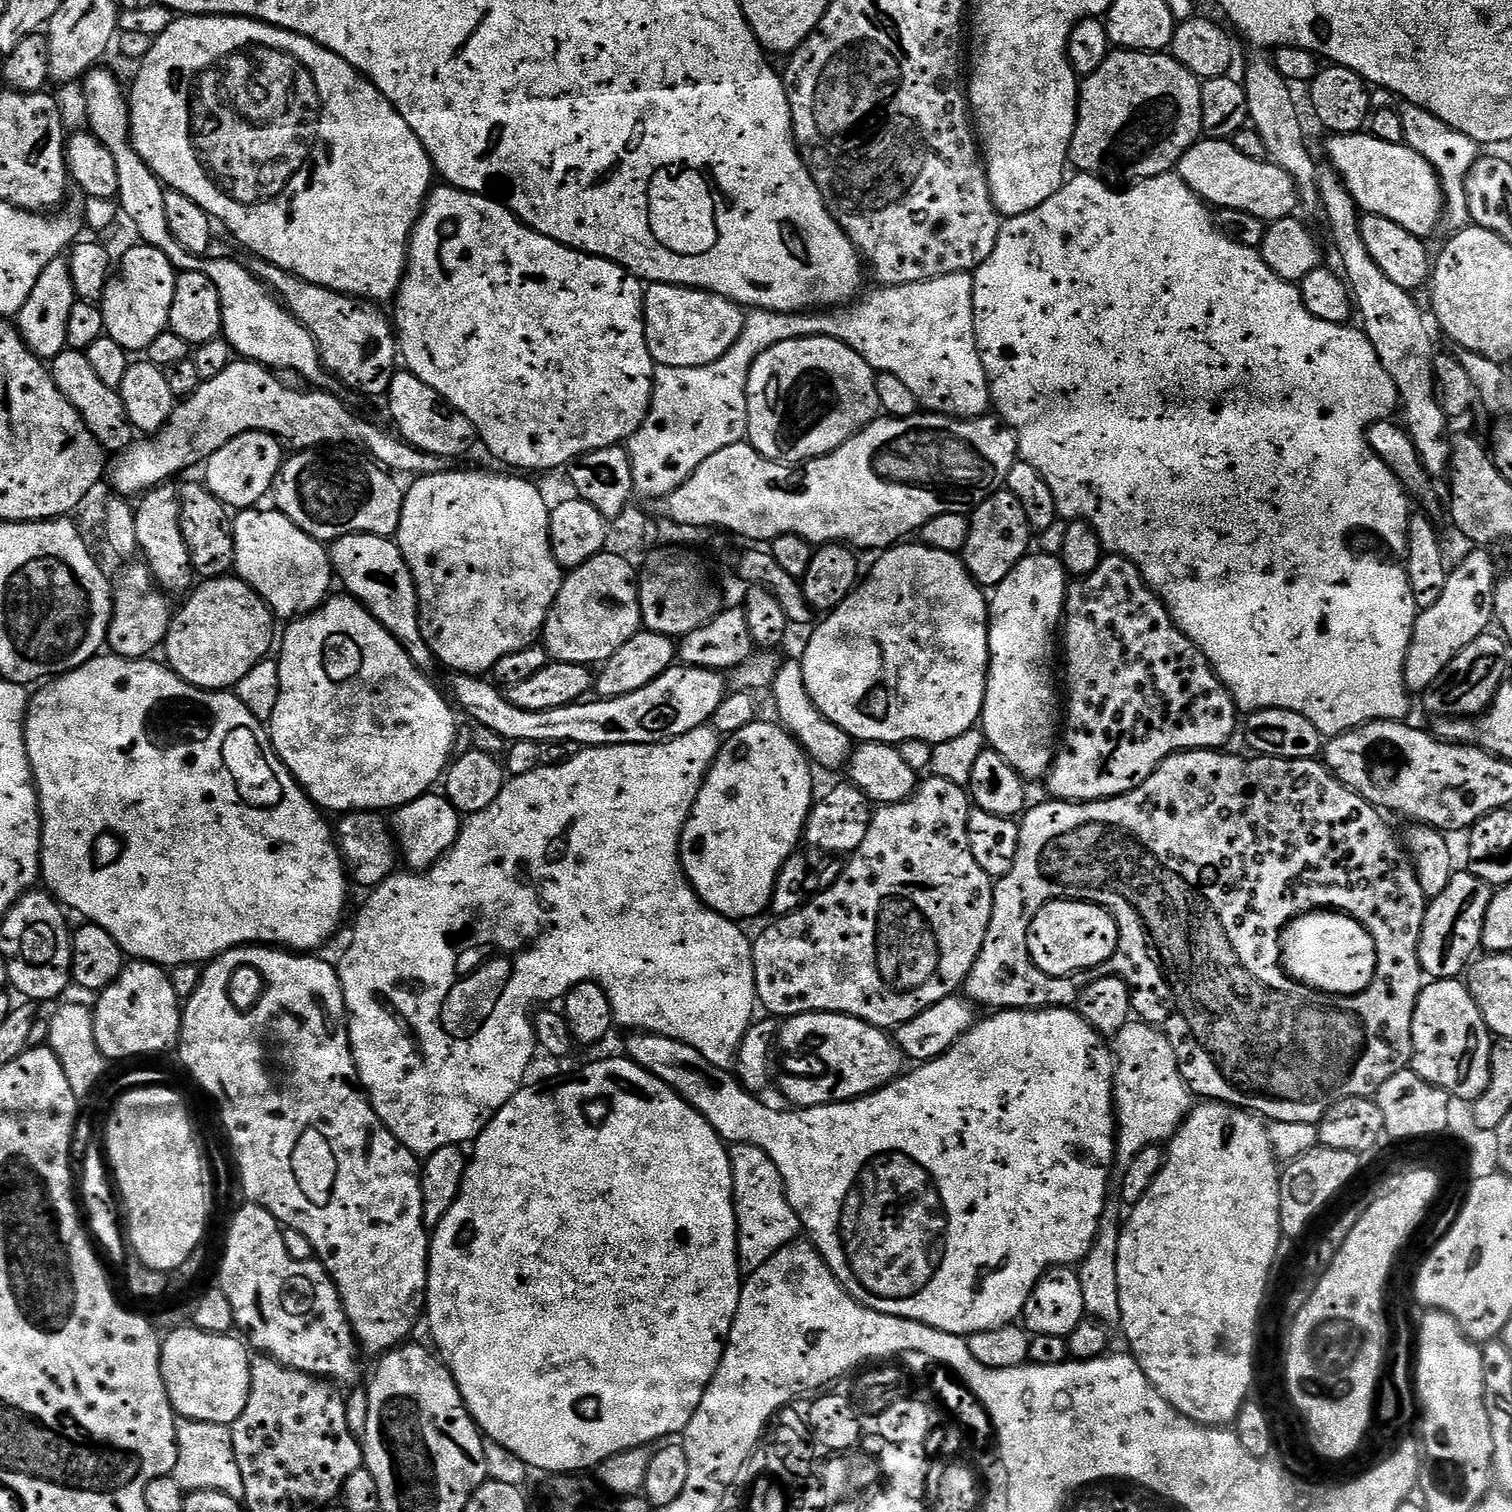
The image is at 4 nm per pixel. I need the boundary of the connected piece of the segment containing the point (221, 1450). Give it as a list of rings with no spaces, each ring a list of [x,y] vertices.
[[[177,1417],[175,1424],[178,1458],[172,1476],[185,1492],[220,1492],[235,1500],[243,1501],[245,1487],[241,1470],[234,1454],[231,1429],[224,1424],[204,1423]]]

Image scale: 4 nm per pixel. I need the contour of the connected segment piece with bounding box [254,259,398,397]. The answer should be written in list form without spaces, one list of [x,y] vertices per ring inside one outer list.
[[[257,259],[254,264],[256,276],[264,281],[273,293],[282,301],[285,308],[305,330],[314,338],[316,349],[320,351],[320,362],[333,377],[336,376],[348,388],[361,392],[364,396],[383,397],[392,384],[398,371],[398,341],[394,331],[394,324],[379,312],[375,303],[361,300],[355,296],[348,296],[345,292],[335,292],[317,284],[306,282],[268,260]]]

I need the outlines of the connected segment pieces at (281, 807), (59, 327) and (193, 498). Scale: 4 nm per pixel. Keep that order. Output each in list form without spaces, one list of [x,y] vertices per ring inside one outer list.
[[[97,654],[93,660],[87,660],[81,668],[76,668],[72,672],[66,672],[62,676],[49,679],[43,685],[40,693],[33,695],[28,702],[28,718],[24,721],[24,737],[26,738],[26,750],[30,758],[32,767],[32,778],[36,782],[36,791],[40,793],[40,870],[42,880],[45,880],[47,891],[65,909],[73,908],[76,912],[84,915],[83,919],[90,924],[102,926],[106,934],[118,942],[118,946],[129,957],[138,960],[148,960],[152,964],[161,966],[175,966],[177,964],[199,964],[211,962],[224,952],[229,952],[231,948],[243,948],[246,944],[266,944],[278,948],[286,948],[293,952],[305,954],[315,953],[320,947],[331,938],[336,932],[336,927],[344,920],[344,907],[348,904],[348,886],[350,887],[350,876],[346,871],[346,863],[338,847],[337,837],[334,835],[334,828],[324,821],[325,813],[313,804],[299,782],[292,777],[292,771],[280,760],[280,756],[274,750],[269,729],[242,702],[236,697],[235,691],[221,690],[218,692],[208,692],[205,688],[196,688],[192,684],[185,682],[183,678],[177,676],[171,668],[163,663],[155,664],[155,659],[145,658],[143,660],[127,660],[121,656],[111,654]]]
[[[64,256],[54,258],[54,262],[50,262],[50,266],[46,266],[46,270],[42,270],[42,278],[38,278],[34,290],[30,290],[30,298],[26,298],[26,306],[22,306],[18,317],[20,335],[23,336],[24,341],[27,342],[28,349],[31,350],[34,355],[39,356],[41,360],[50,362],[59,352],[63,352],[64,349],[68,347],[70,310],[74,310],[77,299],[71,263],[69,263]]]
[[[203,483],[188,484],[180,492],[180,519],[184,541],[190,550],[193,573],[205,580],[229,575],[236,562],[236,543],[232,533],[233,517],[224,503]]]

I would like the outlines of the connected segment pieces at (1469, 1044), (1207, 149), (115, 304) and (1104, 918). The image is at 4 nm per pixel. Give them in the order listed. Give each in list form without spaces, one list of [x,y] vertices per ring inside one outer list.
[[[1432,980],[1420,989],[1412,1023],[1411,1071],[1465,1102],[1478,1099],[1490,1082],[1490,1054],[1494,1037],[1489,1032],[1467,983]]]
[[[1207,138],[1197,140],[1194,146],[1190,146],[1190,150],[1186,150],[1186,154],[1182,154],[1178,174],[1182,178],[1182,182],[1186,182],[1186,186],[1190,186],[1190,190],[1195,196],[1199,196],[1205,204],[1216,210],[1222,208],[1246,210],[1246,214],[1254,214],[1254,218],[1265,222],[1281,220],[1297,211],[1295,208],[1296,204],[1298,205],[1298,189],[1294,178],[1290,178],[1290,174],[1286,174],[1286,170],[1282,170],[1267,158],[1263,160],[1246,158],[1246,154],[1239,152],[1232,145],[1231,140],[1209,140]]]
[[[143,242],[137,243],[137,248],[132,248],[120,260],[120,269],[113,271],[108,277],[108,285],[104,291],[102,307],[104,310],[104,330],[108,337],[118,346],[122,346],[130,354],[143,353],[168,328],[170,306],[174,302],[174,286],[178,275],[173,268],[170,258],[162,250],[152,248]]]
[[[1051,900],[1034,914],[1033,929],[1044,928],[1044,944],[1048,948],[1076,948],[1076,968],[1093,970],[1118,952],[1116,919],[1102,906],[1084,900]]]

